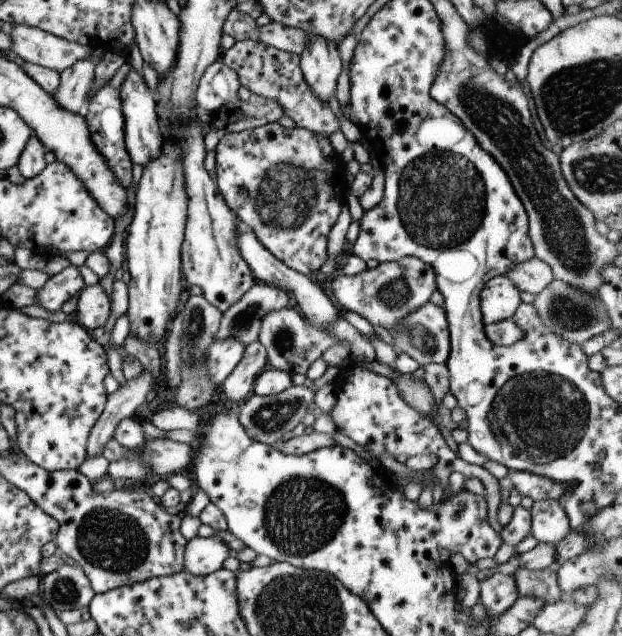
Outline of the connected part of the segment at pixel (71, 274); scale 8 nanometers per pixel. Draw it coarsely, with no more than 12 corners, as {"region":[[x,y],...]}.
{"region":[[70,264],[37,290],[37,305],[51,313],[87,285]]}

